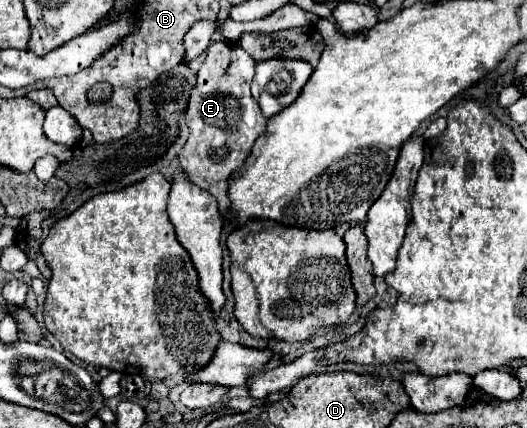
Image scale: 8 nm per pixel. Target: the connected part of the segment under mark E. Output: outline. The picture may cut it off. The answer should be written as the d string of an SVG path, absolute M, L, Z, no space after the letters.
M216 42L208 48L208 56L198 70L196 86L190 92L186 108L186 124L190 128L190 138L184 144L178 160L188 172L190 180L216 196L220 214L226 214L230 200L226 196L230 174L244 164L252 144L266 130L264 114L250 94L250 82L254 76L252 56L238 44Z

